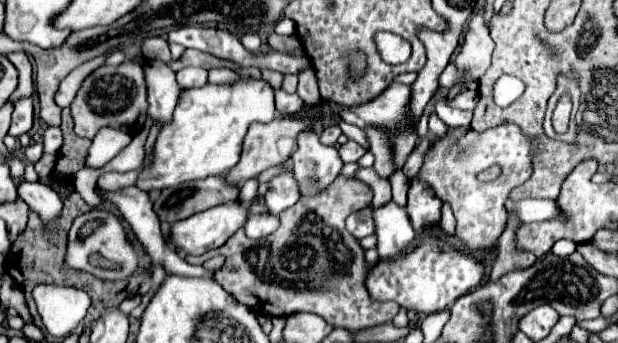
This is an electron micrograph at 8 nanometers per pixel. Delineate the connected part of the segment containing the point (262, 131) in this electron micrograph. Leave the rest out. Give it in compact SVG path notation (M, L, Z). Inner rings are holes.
M282 117L282 119L274 119L270 123L252 123L246 137L244 137L244 149L242 149L242 155L240 155L240 161L236 163L236 167L232 167L226 175L224 175L224 181L228 185L236 185L240 187L244 181L248 179L254 179L256 175L260 175L262 171L274 167L274 165L280 165L280 163L286 163L292 153L296 151L296 135L300 129L310 129L312 127L312 121L308 117Z

